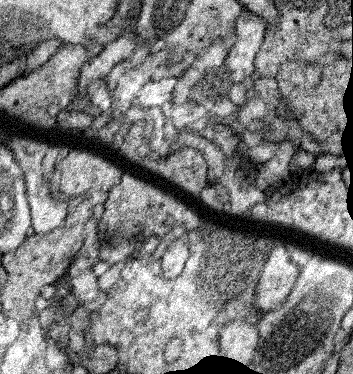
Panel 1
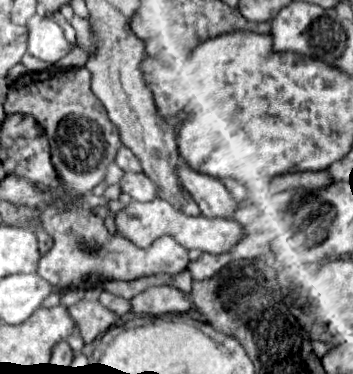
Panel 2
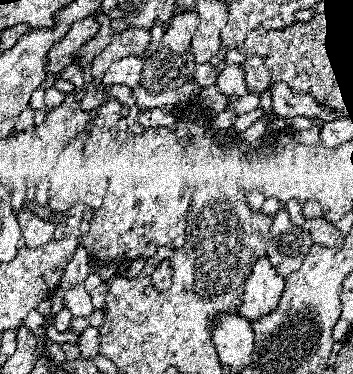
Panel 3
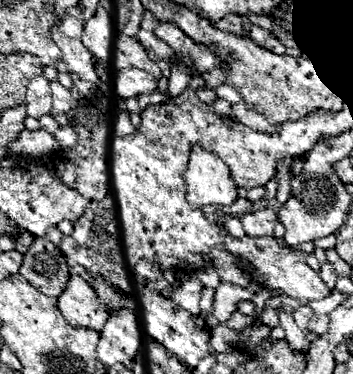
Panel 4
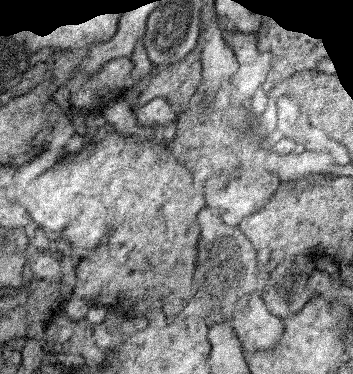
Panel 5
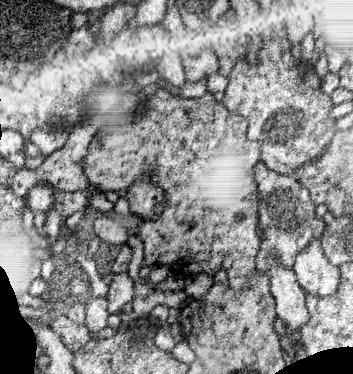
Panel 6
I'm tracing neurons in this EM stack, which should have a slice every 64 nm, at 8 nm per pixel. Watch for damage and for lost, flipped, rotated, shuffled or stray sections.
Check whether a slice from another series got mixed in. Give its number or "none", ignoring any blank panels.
2

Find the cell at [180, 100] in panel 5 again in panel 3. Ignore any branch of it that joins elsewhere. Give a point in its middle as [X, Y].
[132, 43]

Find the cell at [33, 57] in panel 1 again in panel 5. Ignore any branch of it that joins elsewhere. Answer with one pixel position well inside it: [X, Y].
[66, 63]

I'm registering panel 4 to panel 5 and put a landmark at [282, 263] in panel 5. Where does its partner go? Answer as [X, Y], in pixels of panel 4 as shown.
[48, 241]

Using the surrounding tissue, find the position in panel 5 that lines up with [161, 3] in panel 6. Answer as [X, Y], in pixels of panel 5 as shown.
[129, 40]

